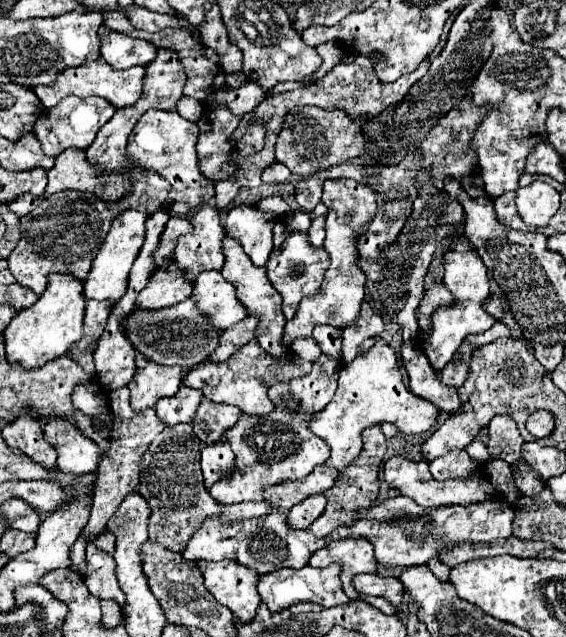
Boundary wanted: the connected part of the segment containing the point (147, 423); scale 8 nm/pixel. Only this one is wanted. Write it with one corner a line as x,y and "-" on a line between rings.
118,388
110,392
110,410
114,414
112,446
110,446
110,454
102,456
102,462
98,466
98,490
94,492
94,500
92,500
98,504
92,504
92,514
86,528
82,530
74,546
70,546
70,562
72,562
70,568
76,570
80,576
86,574
86,544
92,542
106,528
106,522
118,510
122,500
130,492
134,492
134,488
138,486
138,462
142,460
142,454
148,450
154,436
164,428
162,422
158,422
156,410
146,410
146,414
134,414
134,410
130,410
128,400
130,400
130,392
126,388

